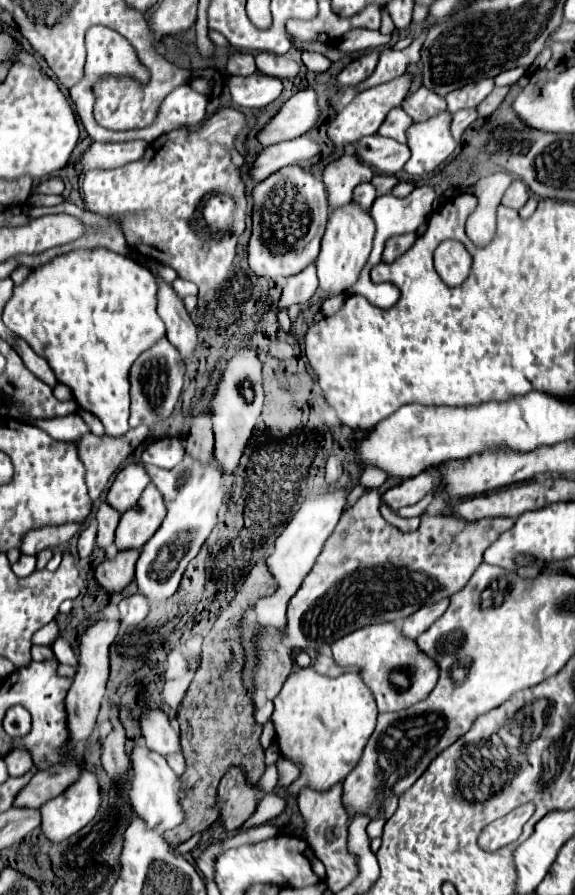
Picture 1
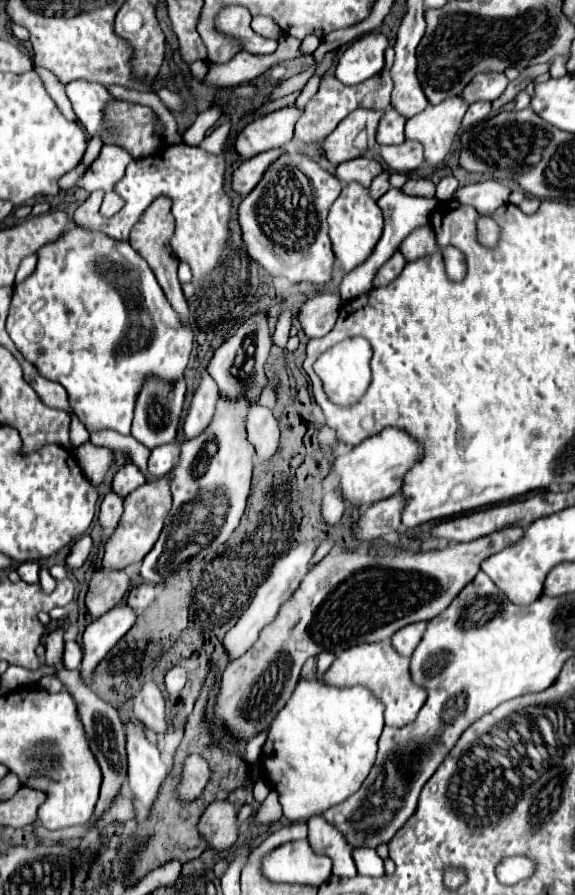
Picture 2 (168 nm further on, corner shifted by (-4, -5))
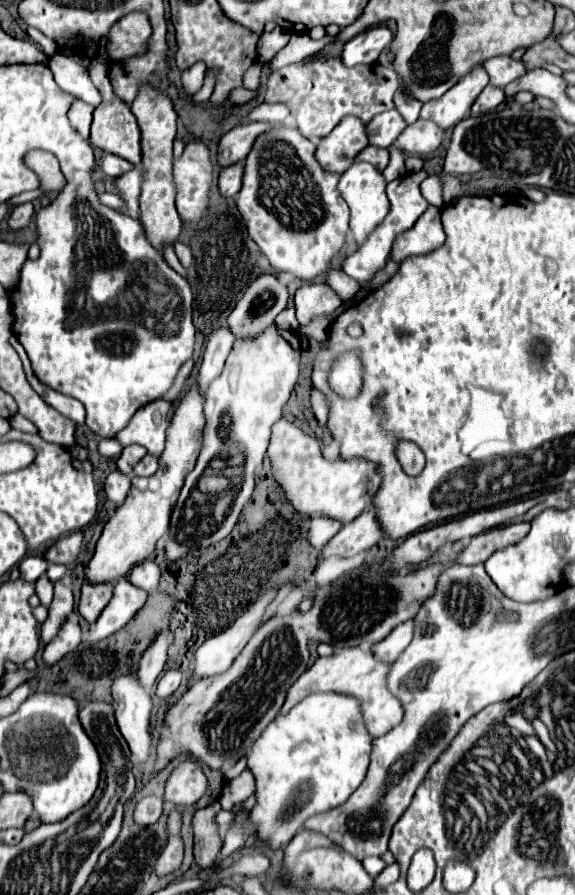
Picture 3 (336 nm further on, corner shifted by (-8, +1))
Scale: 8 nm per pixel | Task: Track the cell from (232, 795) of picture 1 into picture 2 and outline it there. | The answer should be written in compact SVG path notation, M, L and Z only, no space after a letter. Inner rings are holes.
M212 801L198 827L212 849L230 849L238 837L238 807L230 801Z

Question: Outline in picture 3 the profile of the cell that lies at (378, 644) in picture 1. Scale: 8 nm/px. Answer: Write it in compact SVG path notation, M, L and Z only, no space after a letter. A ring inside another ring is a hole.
M346 647L340 649L340 653L330 655L330 657L318 657L316 663L304 671L296 683L288 689L290 693L286 695L286 701L280 709L282 713L288 713L288 709L292 709L298 701L304 699L304 695L310 693L342 693L342 695L352 695L360 701L360 711L362 711L362 719L364 719L364 727L370 733L370 737L380 737L384 733L388 733L388 729L392 729L394 725L400 723L402 717L402 709L400 709L400 701L396 701L396 697L392 697L388 693L388 689L384 689L384 673L388 671L388 665L380 665L380 661L376 661L372 657L372 653L364 647Z

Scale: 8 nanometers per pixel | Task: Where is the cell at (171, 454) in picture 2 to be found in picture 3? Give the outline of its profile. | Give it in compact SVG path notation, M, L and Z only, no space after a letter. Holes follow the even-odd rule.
M144 455L136 465L134 465L134 475L140 475L140 477L148 477L148 475L154 475L158 469L158 457L156 455Z

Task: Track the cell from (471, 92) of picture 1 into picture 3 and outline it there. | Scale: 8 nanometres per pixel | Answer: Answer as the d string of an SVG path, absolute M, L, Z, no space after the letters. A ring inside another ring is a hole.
M498 55L484 63L490 75L490 85L506 87L510 81L522 77L526 73L526 65L522 59L512 59L510 55Z

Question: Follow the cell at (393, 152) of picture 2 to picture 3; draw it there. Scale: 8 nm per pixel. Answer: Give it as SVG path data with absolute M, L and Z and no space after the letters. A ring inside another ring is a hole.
M418 119L416 123L408 125L400 137L396 139L396 145L406 153L406 155L428 155L436 151L442 143L444 131L428 119Z

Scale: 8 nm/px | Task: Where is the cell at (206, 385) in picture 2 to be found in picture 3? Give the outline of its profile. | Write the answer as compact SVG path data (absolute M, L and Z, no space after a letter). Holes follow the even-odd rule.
M226 325L210 333L206 349L204 349L202 365L200 365L200 375L198 375L198 383L202 391L206 391L208 385L222 373L224 361L228 353L232 351L232 345L234 345L234 335Z

